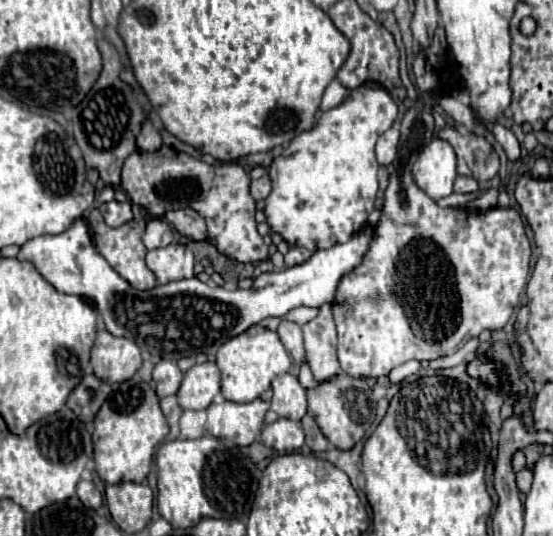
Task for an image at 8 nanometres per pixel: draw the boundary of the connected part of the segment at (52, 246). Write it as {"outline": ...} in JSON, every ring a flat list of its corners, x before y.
{"outline":[[84,219,74,221,72,227,64,233,28,239,20,247,18,259,34,263,40,275,52,283,56,291,88,297,88,303,104,317,106,329,112,335,132,339,136,345,140,345,142,351,152,355,160,355,160,349,162,353,166,349,166,359,178,361,198,353,204,353,212,359,224,341,244,333,248,327,260,323,266,317,284,317,288,311,300,305,320,307,330,303,340,277,350,273,364,259,370,239,372,229,366,227,366,233,356,233,352,241,332,245,330,249,320,249,300,265,262,273,254,279,250,289,234,291,224,287,210,287,196,277,156,285,148,291,138,291,126,279,122,279,94,249,92,233]]}

